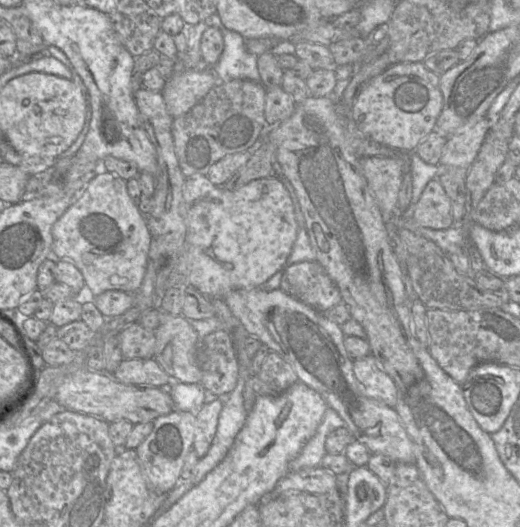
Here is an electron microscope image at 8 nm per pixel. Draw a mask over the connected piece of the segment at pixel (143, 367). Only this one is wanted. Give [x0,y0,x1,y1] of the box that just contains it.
[113,358,173,388]

